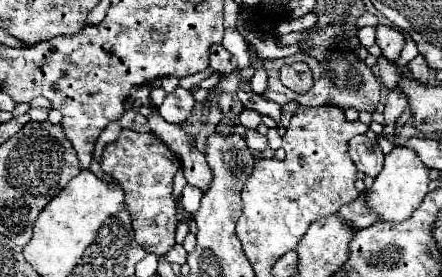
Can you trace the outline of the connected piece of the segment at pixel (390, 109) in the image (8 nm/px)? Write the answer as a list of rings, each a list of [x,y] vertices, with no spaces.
[[[393,89],[387,93],[387,101],[385,101],[385,109],[383,109],[383,117],[385,117],[383,135],[395,133],[395,129],[393,129],[395,119],[403,113],[405,107],[407,107],[407,99],[405,99],[405,93],[401,89]]]

